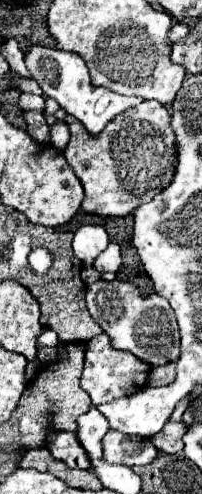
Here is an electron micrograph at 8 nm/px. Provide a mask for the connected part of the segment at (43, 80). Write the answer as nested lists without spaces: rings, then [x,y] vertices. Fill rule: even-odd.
[[[33,46],[29,50],[29,54],[25,56],[25,64],[27,64],[29,72],[33,74],[33,78],[37,80],[37,84],[43,88],[43,94],[57,100],[59,106],[69,116],[77,118],[91,136],[97,136],[107,126],[107,122],[111,122],[117,114],[137,106],[141,102],[141,98],[137,98],[137,96],[121,96],[107,88],[91,86],[89,72],[87,72],[83,58],[73,52],[63,52],[63,50],[45,48],[45,46]]]

